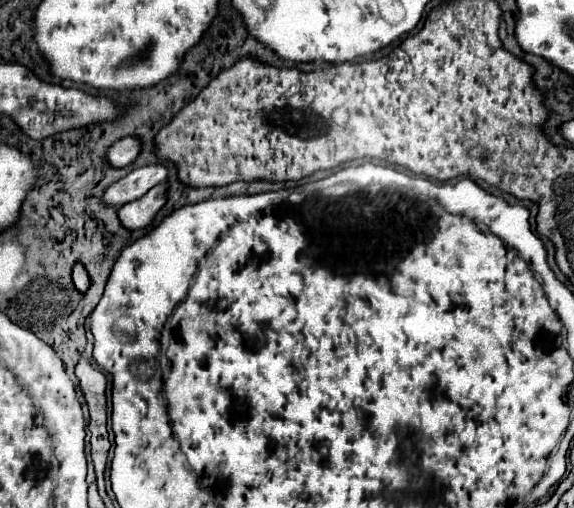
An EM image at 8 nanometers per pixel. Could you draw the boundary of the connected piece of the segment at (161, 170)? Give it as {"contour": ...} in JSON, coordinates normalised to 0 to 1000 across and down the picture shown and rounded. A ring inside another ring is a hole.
{"contour":[[[280,321],[232,333],[221,348],[197,360],[183,376],[179,396],[186,404],[218,404],[225,396],[235,396],[235,392],[249,388],[263,368],[270,368],[277,360],[287,360],[291,348],[294,348],[294,333]]]}

